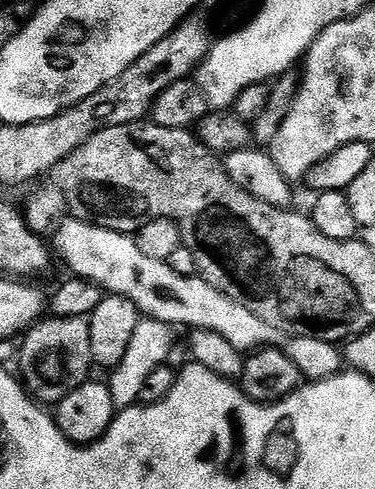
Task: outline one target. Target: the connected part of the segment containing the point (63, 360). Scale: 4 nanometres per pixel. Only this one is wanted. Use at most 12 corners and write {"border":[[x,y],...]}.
{"border":[[46,316],[19,341],[20,380],[38,403],[87,381],[83,317]]}

